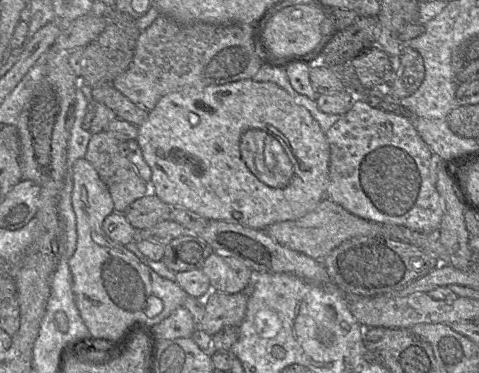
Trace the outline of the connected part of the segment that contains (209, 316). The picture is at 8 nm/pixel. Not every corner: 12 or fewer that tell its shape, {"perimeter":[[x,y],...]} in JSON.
{"perimeter":[[211,289],[197,329],[211,336],[225,326],[238,327],[248,295]]}

